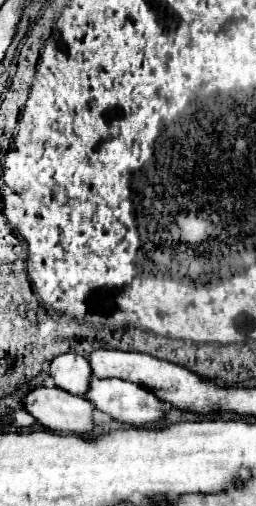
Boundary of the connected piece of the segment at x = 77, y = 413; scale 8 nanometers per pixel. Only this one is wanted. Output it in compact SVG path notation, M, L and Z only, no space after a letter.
M38 387L24 397L26 411L52 431L78 433L84 437L98 435L92 403L86 397L70 395L58 387Z

